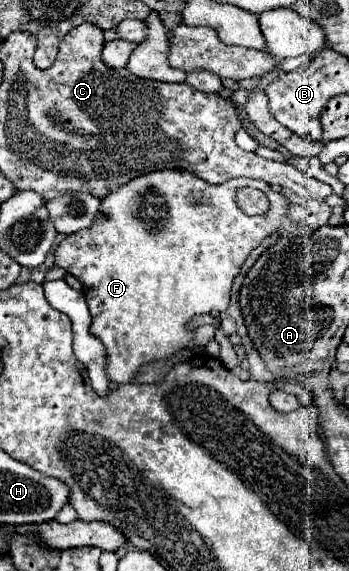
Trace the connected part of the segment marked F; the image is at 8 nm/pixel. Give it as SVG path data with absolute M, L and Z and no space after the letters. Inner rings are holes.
M159 170L159 172L151 172L151 174L143 174L135 180L131 180L129 184L121 186L119 190L107 194L103 200L101 200L101 208L99 208L99 214L97 218L93 220L93 224L87 228L87 230L79 230L75 234L69 234L55 250L55 266L63 268L65 272L77 276L83 284L83 294L87 298L87 304L89 304L89 310L91 310L91 316L93 316L93 322L91 322L91 328L89 332L99 338L105 346L105 358L107 358L107 376L111 382L123 382L123 384L129 384L135 380L135 376L139 374L139 368L149 364L149 362L155 362L155 360L167 360L169 356L173 356L175 352L179 350L191 350L195 354L199 354L199 344L195 344L195 330L187 330L189 328L189 322L193 320L193 316L197 314L215 314L215 312L223 312L227 306L229 306L229 300L231 300L231 286L233 286L233 280L235 276L239 274L245 258L251 254L253 248L259 246L261 240L265 240L267 236L271 234L285 234L287 230L291 228L297 228L299 224L293 222L287 214L287 198L283 194L277 194L271 190L269 184L265 184L263 180L251 180L251 178L233 178L233 180L227 180L223 184L217 184L217 186L211 186L207 184L205 180L199 180L199 176L195 176L193 172L187 172L187 170ZM239 188L259 188L267 198L269 198L269 212L261 214L261 216L247 216L239 210L237 202L235 202L235 194Z

